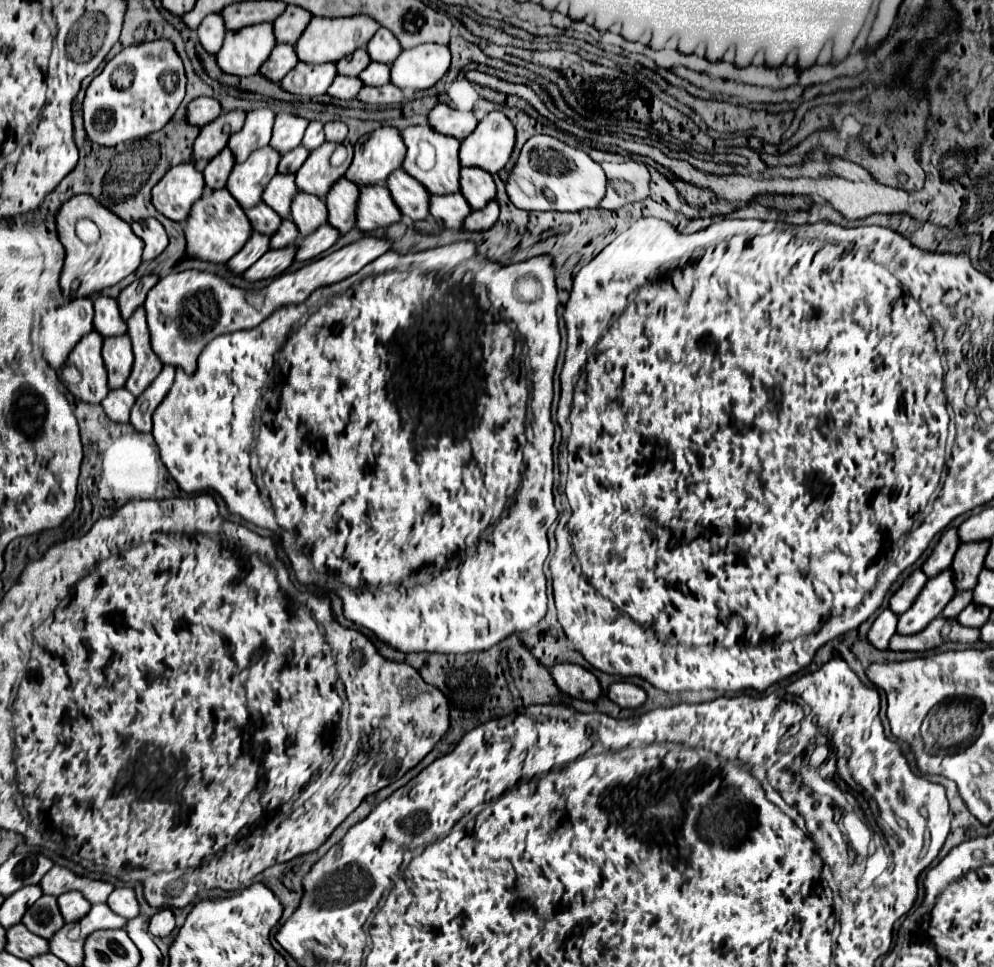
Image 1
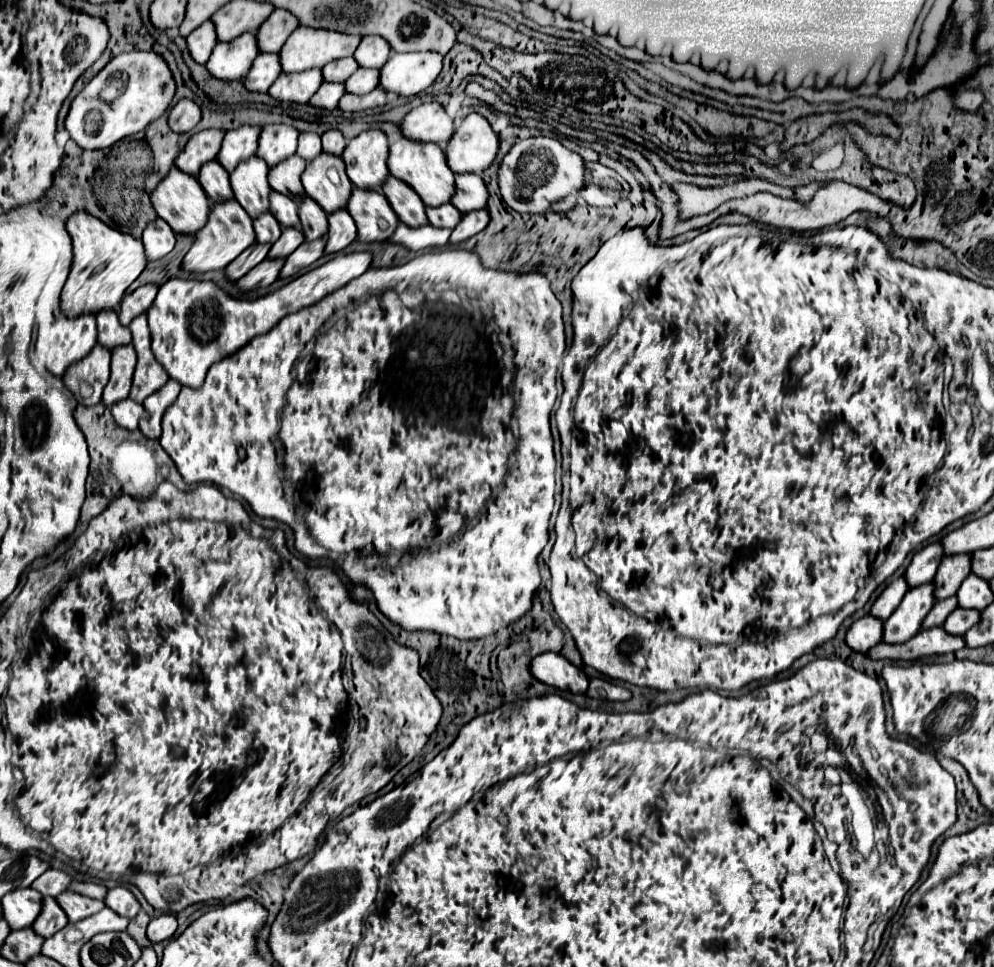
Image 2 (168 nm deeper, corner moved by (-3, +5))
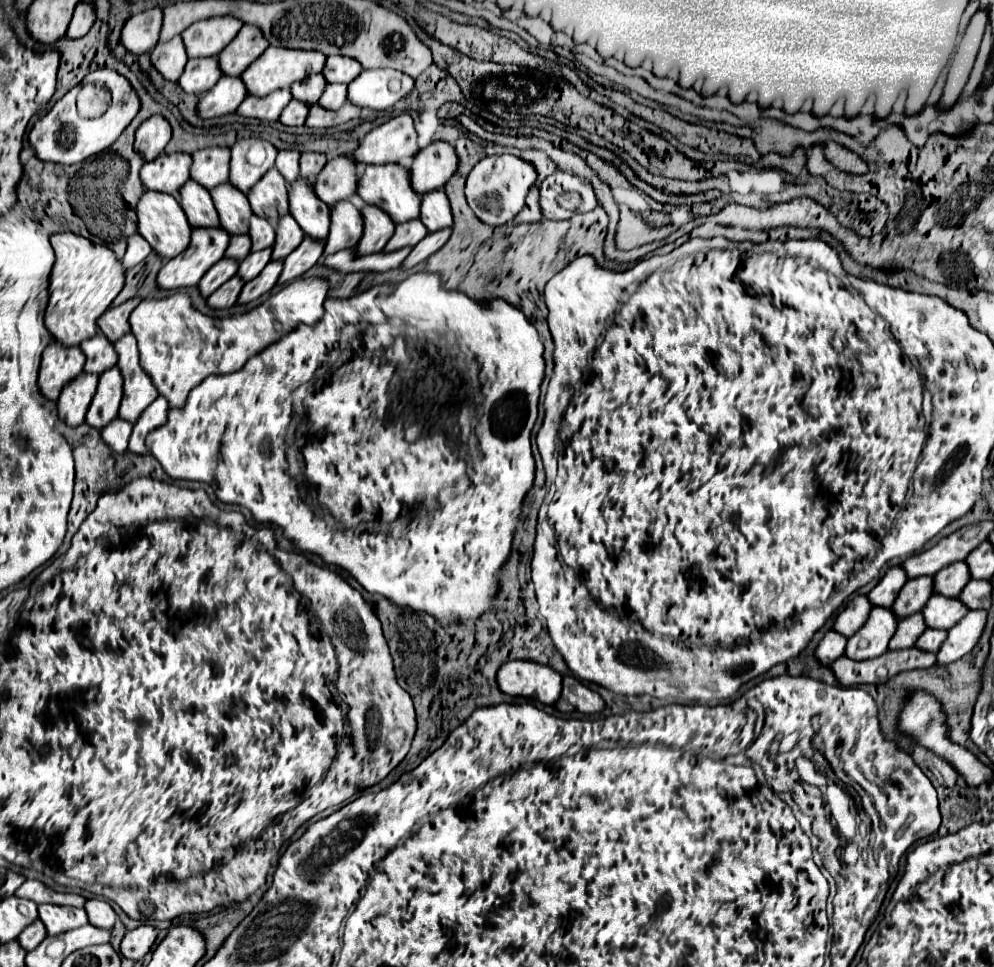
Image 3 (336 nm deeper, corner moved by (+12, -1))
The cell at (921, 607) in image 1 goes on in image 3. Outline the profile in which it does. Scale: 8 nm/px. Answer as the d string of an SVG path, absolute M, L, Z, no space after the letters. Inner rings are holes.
M874 607L864 627L848 639L846 655L858 661L882 655L884 651L888 651L888 643L896 633L896 625L898 617L892 609Z

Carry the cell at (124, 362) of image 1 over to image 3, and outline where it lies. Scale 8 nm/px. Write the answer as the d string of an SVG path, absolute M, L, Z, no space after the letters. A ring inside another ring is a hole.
M110 367L100 375L96 395L86 413L86 423L102 429L118 415L118 405L122 399L122 375L118 367Z

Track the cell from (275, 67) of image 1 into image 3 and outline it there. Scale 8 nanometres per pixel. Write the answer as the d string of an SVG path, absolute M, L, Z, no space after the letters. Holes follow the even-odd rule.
M222 75L222 79L218 79L218 83L200 97L198 115L202 119L210 119L210 117L232 113L240 107L240 103L246 99L246 95L248 95L248 91L240 77Z

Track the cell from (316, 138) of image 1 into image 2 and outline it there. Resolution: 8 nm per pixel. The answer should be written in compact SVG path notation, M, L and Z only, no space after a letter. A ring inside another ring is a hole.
M301 133L297 155L305 161L313 161L321 153L321 137L317 133Z

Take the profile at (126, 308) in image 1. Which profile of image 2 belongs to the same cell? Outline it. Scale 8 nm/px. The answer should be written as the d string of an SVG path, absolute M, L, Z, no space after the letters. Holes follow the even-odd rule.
M143 285L137 291L125 295L123 301L121 301L121 307L119 307L119 321L121 321L121 325L127 327L133 321L135 315L145 313L151 307L151 301L155 299L157 289L159 289L157 285Z

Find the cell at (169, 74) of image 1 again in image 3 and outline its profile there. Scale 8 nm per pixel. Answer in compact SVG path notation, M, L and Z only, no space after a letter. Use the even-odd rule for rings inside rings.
M98 69L98 71L92 71L90 75L86 75L78 87L68 91L60 101L54 103L54 107L40 121L36 121L36 125L30 131L30 143L40 159L62 163L62 165L74 165L74 163L80 163L86 157L96 155L96 153L104 151L106 147L110 147L120 137L120 133L130 125L130 121L136 117L138 111L140 111L140 97L138 97L136 89L130 85L130 81L114 69ZM92 79L106 83L106 87L112 93L112 103L110 103L108 111L104 115L100 115L98 119L82 119L76 111L76 93L84 83L88 83Z

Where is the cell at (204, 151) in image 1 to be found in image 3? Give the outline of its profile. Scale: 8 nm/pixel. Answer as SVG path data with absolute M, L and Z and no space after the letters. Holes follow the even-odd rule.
M162 153L154 161L144 163L144 167L140 169L140 177L146 189L164 191L178 197L180 187L190 179L190 165L190 153Z

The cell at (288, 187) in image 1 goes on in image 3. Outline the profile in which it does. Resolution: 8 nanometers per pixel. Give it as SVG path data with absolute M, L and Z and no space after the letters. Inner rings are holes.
M252 215L250 219L250 235L252 235L252 251L264 249L264 247L272 247L274 239L276 239L276 231L274 227L268 223L268 219Z

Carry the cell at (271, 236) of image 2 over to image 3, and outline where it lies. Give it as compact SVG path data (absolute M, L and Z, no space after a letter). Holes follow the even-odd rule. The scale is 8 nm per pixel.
M248 233L234 235L232 237L232 243L228 245L226 257L232 257L232 259L240 259L242 261L246 255L250 255L250 251L252 251L252 239L250 239L250 235Z

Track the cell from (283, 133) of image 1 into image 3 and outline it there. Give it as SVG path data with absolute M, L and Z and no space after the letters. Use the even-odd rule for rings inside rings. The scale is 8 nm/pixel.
M238 139L232 145L232 161L230 161L230 181L236 183L244 193L250 191L250 187L262 179L262 175L274 167L274 159L278 155L278 149L270 141L262 139Z

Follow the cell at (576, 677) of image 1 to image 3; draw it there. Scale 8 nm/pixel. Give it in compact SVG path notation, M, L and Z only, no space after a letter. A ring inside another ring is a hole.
M508 661L498 671L498 687L508 695L522 695L546 705L554 705L562 695L562 675L536 661Z

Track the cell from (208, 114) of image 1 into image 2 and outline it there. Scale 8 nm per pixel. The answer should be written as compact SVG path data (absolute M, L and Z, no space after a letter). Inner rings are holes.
M181 99L169 113L169 125L171 131L175 133L187 133L191 131L201 119L201 109L197 103L193 103L191 99Z

